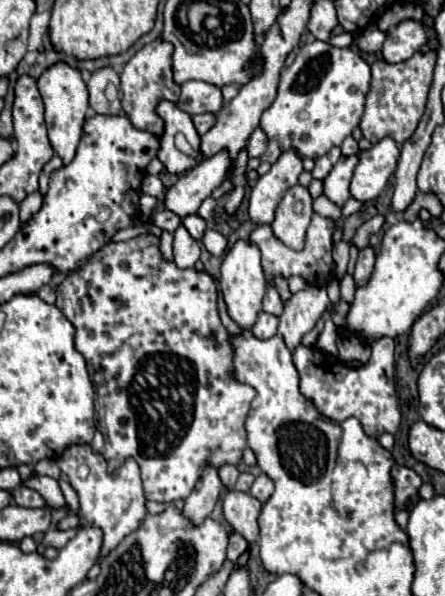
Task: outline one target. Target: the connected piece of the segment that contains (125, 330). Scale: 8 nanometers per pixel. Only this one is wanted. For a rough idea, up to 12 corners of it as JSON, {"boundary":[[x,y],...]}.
{"boundary":[[109,242],[57,288],[101,406],[109,472],[187,498],[239,464],[207,272]]}

